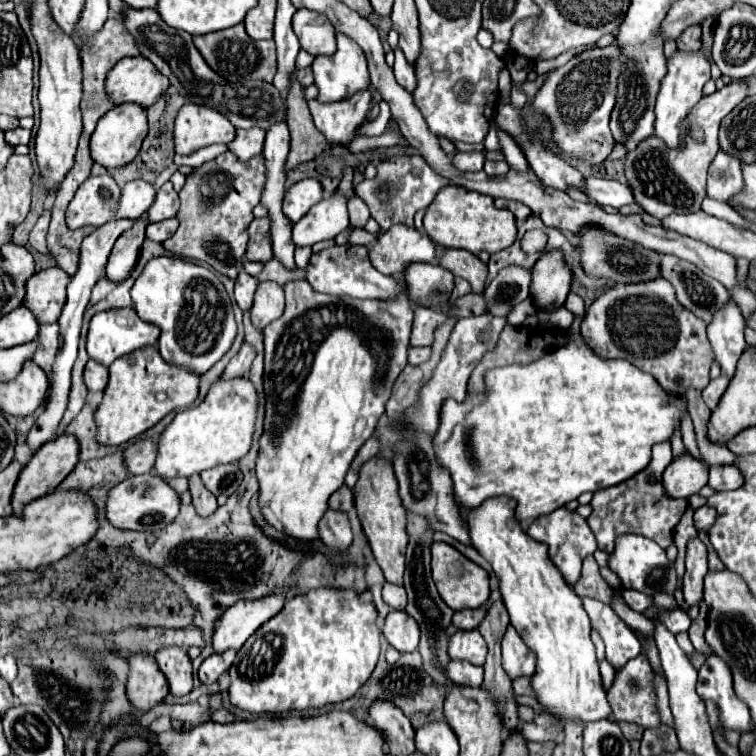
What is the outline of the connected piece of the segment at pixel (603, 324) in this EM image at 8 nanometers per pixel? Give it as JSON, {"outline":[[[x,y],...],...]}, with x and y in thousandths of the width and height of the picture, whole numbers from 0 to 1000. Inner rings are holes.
{"outline":[[[874,365],[872,370],[858,370],[851,376],[813,376],[811,381],[800,384],[771,418],[769,444],[774,458],[784,463],[792,474],[824,474],[845,489],[861,495],[880,516],[906,521],[911,511],[930,516],[940,503],[938,487],[946,476],[946,468],[940,466],[940,455],[933,442],[933,429],[896,399],[893,384]]]}

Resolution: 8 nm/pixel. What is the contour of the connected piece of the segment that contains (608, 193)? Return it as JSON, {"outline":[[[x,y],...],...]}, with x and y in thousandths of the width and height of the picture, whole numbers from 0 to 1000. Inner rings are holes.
{"outline":[[[774,235],[776,243],[776,259],[782,265],[787,265],[795,272],[808,272],[813,278],[819,278],[821,272],[837,270],[837,254],[829,243],[819,243],[816,238],[800,238],[800,235]]]}

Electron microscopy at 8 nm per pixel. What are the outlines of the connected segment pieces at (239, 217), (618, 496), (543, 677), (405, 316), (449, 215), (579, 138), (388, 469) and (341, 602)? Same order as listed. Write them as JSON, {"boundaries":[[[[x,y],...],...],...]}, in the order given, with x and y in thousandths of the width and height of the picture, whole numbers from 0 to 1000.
{"boundaries":[[[[298,201],[279,214],[271,214],[269,220],[258,222],[255,230],[247,233],[247,241],[237,254],[237,302],[224,317],[216,320],[216,325],[242,341],[266,344],[282,352],[287,360],[311,370],[329,320],[327,302],[335,291],[335,275],[345,265],[348,246],[348,206],[337,206],[329,214],[316,214],[308,201]]],[[[885,585],[866,587],[861,614],[851,624],[840,627],[837,632],[832,632],[816,643],[806,643],[806,646],[790,648],[784,653],[784,661],[782,661],[784,677],[776,685],[776,690],[792,717],[792,728],[808,730],[813,722],[813,712],[821,706],[829,706],[829,704],[856,709],[856,712],[866,714],[880,728],[890,720],[890,704],[909,672],[909,661],[885,659],[877,648],[874,630],[877,630],[877,622],[888,614],[888,608],[890,608],[888,587]]],[[[655,656],[623,675],[610,672],[623,704],[623,722],[649,746],[660,765],[660,780],[676,825],[710,865],[710,889],[702,897],[708,923],[742,952],[776,955],[806,950],[808,934],[795,907],[792,876],[779,844],[779,815],[769,802],[769,791],[731,749],[724,722],[697,709],[681,688],[681,661],[671,661],[671,656]]],[[[388,370],[374,378],[377,381],[377,413],[372,421],[358,426],[351,439],[351,521],[353,521],[353,545],[351,545],[351,571],[345,577],[345,598],[340,606],[340,632],[343,632],[343,667],[348,675],[351,688],[374,701],[393,714],[414,714],[422,712],[419,693],[433,675],[435,656],[454,640],[456,627],[472,601],[472,595],[483,587],[483,582],[496,571],[496,561],[501,550],[509,545],[509,532],[517,524],[517,513],[522,500],[538,484],[538,460],[544,444],[544,426],[546,426],[546,407],[538,397],[522,397],[522,402],[507,402],[507,397],[470,397],[462,392],[435,392],[422,389],[411,378],[401,376],[401,370]]],[[[589,246],[575,259],[573,270],[565,275],[565,283],[560,288],[560,302],[573,320],[586,323],[591,328],[612,328],[626,336],[663,333],[665,328],[676,325],[684,315],[681,286],[673,278],[657,278],[652,272],[649,259],[620,254],[607,246]]],[[[811,58],[803,63],[776,66],[753,79],[747,87],[726,95],[721,111],[705,130],[705,143],[726,153],[731,164],[731,185],[745,201],[782,217],[795,217],[808,204],[813,183],[806,175],[806,151],[813,138],[821,87],[819,63]]],[[[485,608],[475,622],[475,635],[470,640],[470,672],[472,683],[480,693],[483,709],[488,714],[491,730],[496,743],[509,759],[509,767],[517,772],[533,772],[533,754],[536,754],[536,722],[538,722],[538,704],[536,704],[536,672],[528,661],[525,635],[520,627],[517,614],[507,614],[507,608]]],[[[417,778],[411,783],[380,791],[374,807],[353,820],[321,857],[316,857],[313,870],[303,886],[306,931],[335,944],[364,944],[374,947],[385,939],[425,937],[464,923],[480,902],[491,894],[501,873],[501,831],[499,831],[499,804],[493,796],[480,796],[470,780],[448,778]]]]}

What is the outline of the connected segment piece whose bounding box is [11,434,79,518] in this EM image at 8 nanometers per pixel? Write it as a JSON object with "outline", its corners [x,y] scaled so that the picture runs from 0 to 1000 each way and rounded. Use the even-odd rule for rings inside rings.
{"outline":[[[83,574],[78,579],[73,579],[70,585],[62,585],[57,587],[46,603],[41,606],[41,611],[28,622],[28,630],[20,640],[20,648],[17,648],[17,659],[15,659],[15,669],[17,669],[17,680],[28,685],[28,677],[30,677],[30,669],[70,651],[83,635],[86,630],[102,616],[104,611],[104,587],[99,585],[99,577],[94,574]]]}

